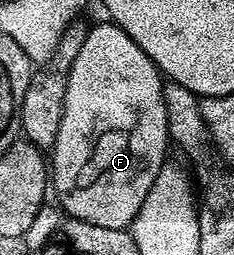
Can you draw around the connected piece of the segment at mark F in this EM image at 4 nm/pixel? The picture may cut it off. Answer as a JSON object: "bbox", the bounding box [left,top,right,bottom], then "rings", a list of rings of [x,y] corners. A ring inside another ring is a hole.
{"bbox":[50,20,170,230],"rings":[[[104,20],[101,26],[93,25],[86,36],[86,44],[82,44],[78,56],[74,56],[74,64],[68,73],[68,83],[66,84],[66,104],[62,112],[62,124],[58,124],[58,136],[56,143],[50,148],[50,186],[56,190],[56,198],[60,201],[60,206],[65,210],[68,218],[77,218],[90,224],[98,224],[98,228],[114,228],[115,230],[128,230],[132,222],[138,216],[138,208],[142,208],[142,200],[146,200],[146,192],[150,192],[150,184],[158,176],[158,172],[166,165],[164,158],[170,151],[170,139],[168,137],[168,121],[166,120],[166,104],[164,103],[164,83],[159,68],[126,36],[126,32],[121,26],[116,25],[111,20]]]}

